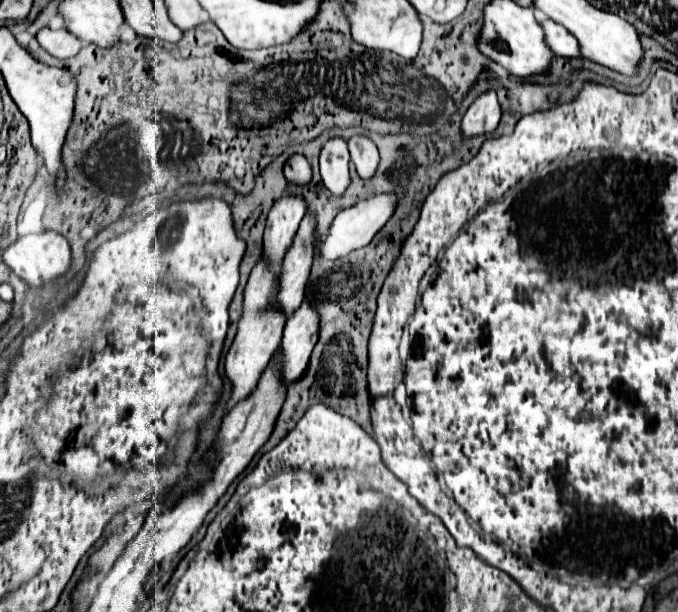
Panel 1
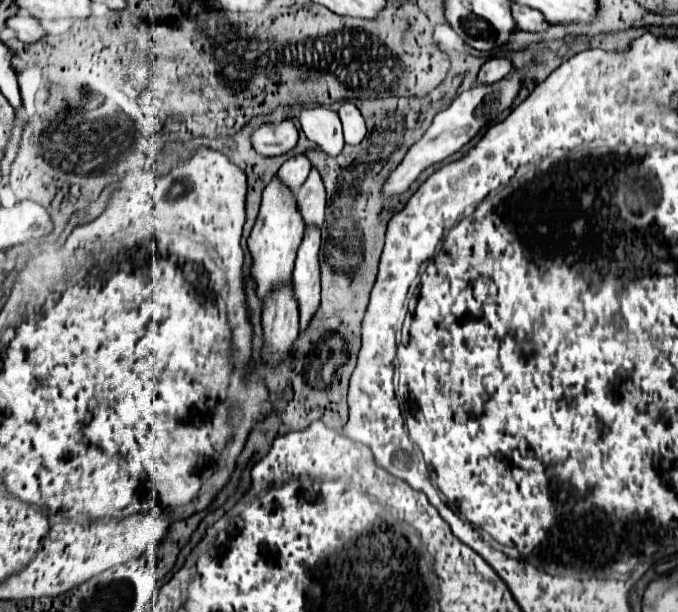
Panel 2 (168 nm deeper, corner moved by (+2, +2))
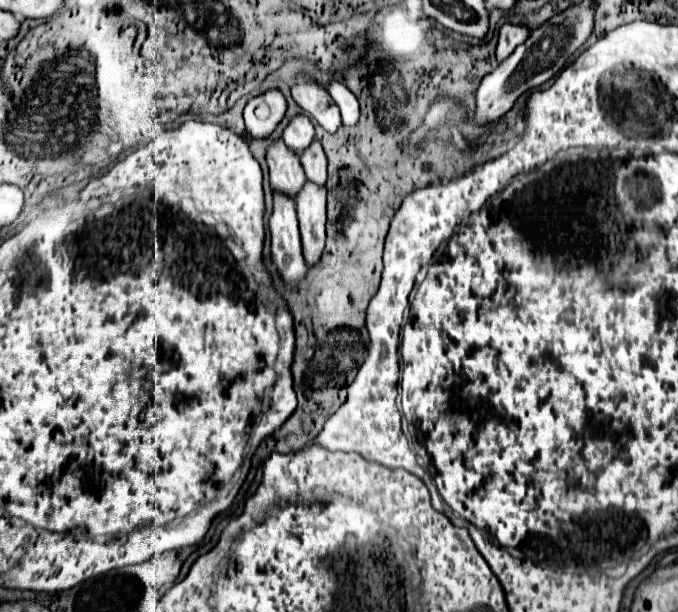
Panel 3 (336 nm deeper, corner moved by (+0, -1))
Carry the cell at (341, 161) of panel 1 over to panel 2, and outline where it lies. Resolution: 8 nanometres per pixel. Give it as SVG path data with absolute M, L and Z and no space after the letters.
M302 105L300 109L300 125L306 137L316 143L322 151L336 155L342 153L344 137L342 137L342 125L336 111L322 107L322 105Z

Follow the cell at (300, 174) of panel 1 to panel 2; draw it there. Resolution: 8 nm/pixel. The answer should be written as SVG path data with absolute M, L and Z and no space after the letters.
M284 119L278 125L274 123L260 125L250 135L252 147L266 157L292 153L292 149L296 147L296 139L298 139L298 129L294 127L292 119Z

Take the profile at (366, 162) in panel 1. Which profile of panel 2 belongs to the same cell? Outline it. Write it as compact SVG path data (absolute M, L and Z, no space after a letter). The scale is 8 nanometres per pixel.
M342 101L338 115L342 119L344 125L344 139L350 145L360 143L366 137L366 125L364 125L364 117L360 115L360 111L356 109L356 105L352 101Z

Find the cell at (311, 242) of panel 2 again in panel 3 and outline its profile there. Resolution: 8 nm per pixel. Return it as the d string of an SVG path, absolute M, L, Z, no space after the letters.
M306 182L304 192L296 198L302 250L308 268L316 266L326 246L326 190L316 190L312 182Z

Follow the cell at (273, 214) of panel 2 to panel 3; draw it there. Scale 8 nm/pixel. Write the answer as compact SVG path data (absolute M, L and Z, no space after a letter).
M276 136L268 148L266 160L268 160L268 168L270 168L272 190L296 200L298 192L306 184L306 176L304 176L298 156L292 154L292 150L288 150L288 146L284 146L280 136Z

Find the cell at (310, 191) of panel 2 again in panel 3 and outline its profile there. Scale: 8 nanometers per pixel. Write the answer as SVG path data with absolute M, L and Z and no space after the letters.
M314 140L312 146L300 156L300 164L306 172L306 178L314 182L316 186L326 186L326 156L322 152L322 146Z

